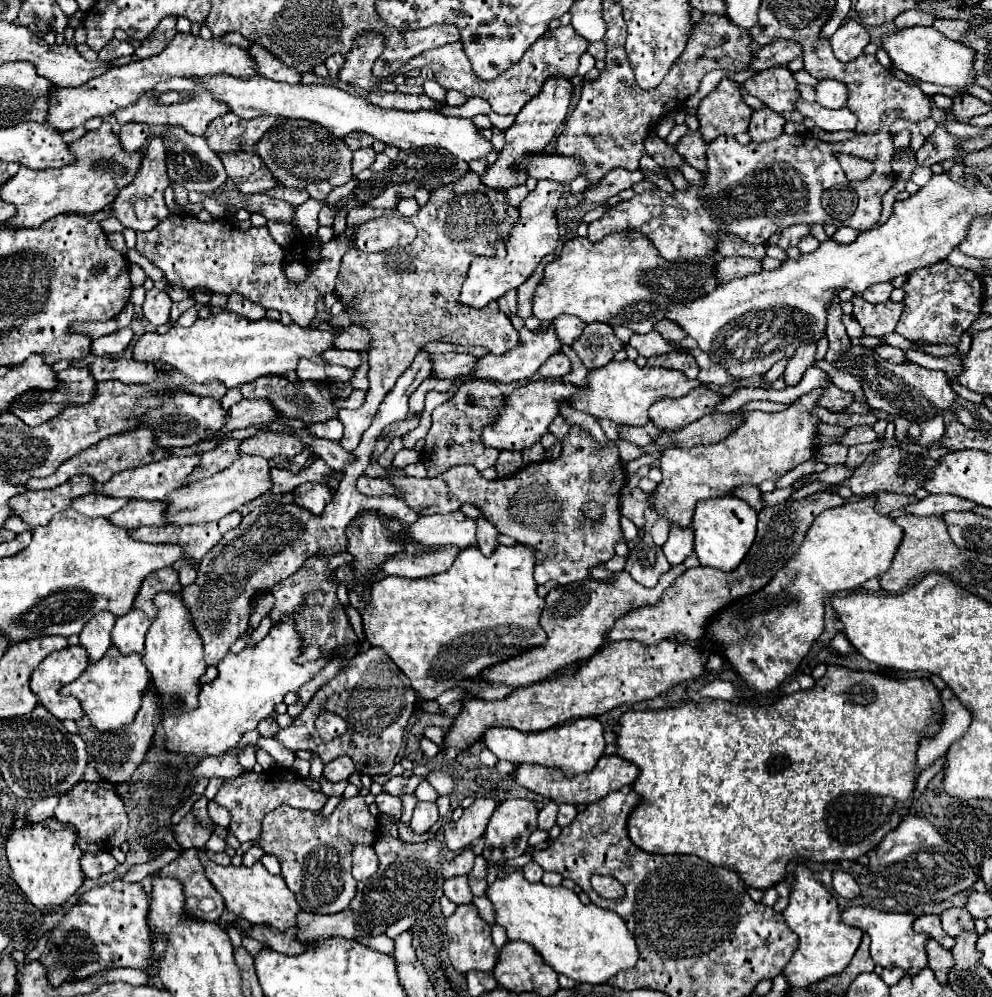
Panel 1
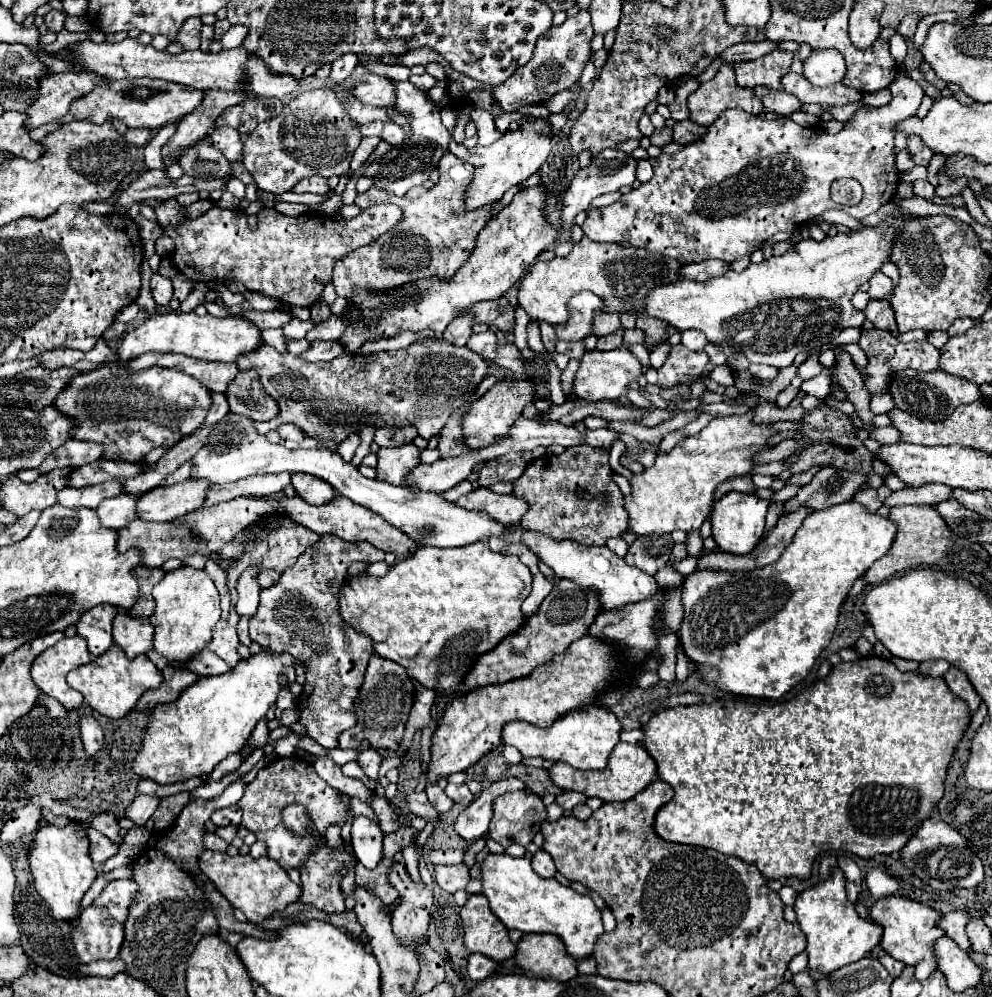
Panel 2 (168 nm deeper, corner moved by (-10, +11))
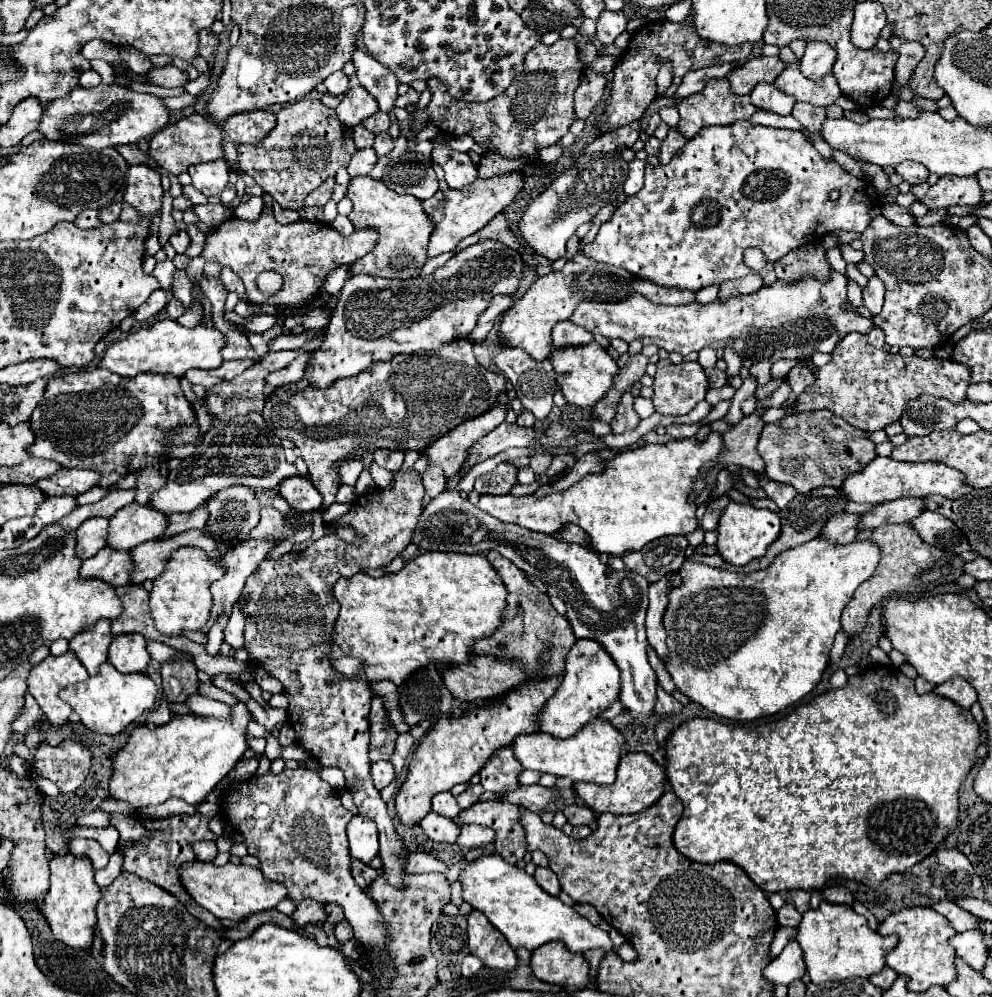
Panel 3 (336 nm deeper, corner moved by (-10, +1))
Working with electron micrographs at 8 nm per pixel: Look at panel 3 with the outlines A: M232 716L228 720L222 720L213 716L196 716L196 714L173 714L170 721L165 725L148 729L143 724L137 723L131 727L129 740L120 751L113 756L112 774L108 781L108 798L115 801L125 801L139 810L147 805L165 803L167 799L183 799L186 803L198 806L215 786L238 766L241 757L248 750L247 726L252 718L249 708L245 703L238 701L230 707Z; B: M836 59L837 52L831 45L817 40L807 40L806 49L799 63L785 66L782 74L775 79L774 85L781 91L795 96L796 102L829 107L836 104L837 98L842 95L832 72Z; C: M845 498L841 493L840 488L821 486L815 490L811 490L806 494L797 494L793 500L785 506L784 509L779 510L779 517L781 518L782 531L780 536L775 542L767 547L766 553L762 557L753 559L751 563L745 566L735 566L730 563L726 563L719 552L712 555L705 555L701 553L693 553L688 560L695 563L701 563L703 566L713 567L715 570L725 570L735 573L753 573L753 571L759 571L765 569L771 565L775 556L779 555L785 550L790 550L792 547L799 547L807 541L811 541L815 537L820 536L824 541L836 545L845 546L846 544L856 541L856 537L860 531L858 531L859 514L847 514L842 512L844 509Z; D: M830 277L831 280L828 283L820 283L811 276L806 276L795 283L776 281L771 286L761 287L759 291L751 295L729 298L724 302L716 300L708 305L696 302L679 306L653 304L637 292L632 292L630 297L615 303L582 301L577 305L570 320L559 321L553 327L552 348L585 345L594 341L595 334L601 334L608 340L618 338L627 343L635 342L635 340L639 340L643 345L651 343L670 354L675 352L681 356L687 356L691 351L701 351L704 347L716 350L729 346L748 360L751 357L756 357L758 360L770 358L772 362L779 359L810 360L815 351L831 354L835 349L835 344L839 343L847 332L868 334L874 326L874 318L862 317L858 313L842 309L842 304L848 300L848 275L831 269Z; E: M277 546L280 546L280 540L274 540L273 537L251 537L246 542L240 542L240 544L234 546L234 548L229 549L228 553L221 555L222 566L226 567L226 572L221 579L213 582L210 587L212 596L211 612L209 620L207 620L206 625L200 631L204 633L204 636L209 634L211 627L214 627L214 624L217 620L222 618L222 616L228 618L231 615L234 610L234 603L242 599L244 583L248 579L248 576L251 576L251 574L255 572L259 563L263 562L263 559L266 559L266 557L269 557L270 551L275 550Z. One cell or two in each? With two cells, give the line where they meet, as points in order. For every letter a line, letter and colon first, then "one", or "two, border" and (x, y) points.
A: one
B: two, border (799, 63), (801, 72), (811, 79), (819, 79), (825, 74), (832, 72)
C: two, border (841, 512), (834, 514), (819, 529), (819, 535)
D: two, border (570, 320), (582, 326), (593, 335)
E: one

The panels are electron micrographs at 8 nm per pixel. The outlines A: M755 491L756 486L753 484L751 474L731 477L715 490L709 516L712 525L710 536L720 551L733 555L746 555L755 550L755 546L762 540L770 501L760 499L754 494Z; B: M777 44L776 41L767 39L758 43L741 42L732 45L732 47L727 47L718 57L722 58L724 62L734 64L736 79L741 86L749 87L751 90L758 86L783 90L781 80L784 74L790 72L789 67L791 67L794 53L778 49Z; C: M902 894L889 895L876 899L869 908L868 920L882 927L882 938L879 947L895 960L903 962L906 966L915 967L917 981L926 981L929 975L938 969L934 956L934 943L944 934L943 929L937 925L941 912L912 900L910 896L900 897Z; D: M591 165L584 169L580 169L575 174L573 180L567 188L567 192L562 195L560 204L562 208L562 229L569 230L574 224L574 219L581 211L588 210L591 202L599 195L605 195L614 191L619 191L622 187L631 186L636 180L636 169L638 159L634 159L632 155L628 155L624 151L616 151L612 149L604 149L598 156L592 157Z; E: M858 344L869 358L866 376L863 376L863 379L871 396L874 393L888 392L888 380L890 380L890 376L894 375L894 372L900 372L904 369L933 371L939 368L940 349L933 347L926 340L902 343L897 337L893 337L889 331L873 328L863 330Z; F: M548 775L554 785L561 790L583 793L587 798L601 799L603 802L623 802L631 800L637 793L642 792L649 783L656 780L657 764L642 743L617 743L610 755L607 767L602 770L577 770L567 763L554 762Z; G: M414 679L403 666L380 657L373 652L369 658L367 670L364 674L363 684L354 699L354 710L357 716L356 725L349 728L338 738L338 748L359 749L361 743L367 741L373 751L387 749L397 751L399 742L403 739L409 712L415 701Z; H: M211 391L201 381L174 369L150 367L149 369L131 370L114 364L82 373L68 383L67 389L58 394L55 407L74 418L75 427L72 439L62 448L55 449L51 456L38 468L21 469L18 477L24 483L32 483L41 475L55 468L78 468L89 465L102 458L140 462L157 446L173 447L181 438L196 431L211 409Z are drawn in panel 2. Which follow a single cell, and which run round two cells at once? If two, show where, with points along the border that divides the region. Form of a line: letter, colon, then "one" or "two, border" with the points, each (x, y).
A: two, border (753, 494), (731, 490), (714, 500)
B: two, border (777, 49), (775, 48), (758, 59), (739, 61), (734, 64)
C: one
D: one
E: one
F: one
G: one
H: two, border (72, 438), (89, 439), (99, 442), (103, 446), (103, 457)

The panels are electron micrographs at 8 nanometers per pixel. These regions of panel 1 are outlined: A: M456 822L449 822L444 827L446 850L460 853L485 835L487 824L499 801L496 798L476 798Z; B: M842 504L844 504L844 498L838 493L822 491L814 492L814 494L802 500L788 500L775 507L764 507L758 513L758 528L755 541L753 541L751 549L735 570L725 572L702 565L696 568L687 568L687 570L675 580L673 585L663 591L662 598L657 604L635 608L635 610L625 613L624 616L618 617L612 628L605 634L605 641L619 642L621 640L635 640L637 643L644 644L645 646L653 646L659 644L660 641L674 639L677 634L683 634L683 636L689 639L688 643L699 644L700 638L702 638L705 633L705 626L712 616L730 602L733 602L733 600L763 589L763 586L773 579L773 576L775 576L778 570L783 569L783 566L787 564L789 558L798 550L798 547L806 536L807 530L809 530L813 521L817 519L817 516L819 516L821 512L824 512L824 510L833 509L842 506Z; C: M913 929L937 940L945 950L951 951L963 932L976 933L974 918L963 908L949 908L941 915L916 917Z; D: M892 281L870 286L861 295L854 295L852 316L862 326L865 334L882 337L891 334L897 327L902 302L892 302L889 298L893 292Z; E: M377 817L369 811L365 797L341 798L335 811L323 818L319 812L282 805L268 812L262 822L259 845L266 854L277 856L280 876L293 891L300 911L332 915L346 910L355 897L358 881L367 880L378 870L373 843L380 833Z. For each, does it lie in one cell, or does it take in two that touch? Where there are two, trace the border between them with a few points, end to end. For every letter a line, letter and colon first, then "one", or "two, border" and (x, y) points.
A: one
B: one
C: two, border (940, 915), (939, 919), (942, 929), (955, 939)
D: two, border (860, 297), (870, 303), (889, 300)
E: two, border (371, 845), (355, 843), (352, 846), (350, 852), (351, 875), (357, 881)

